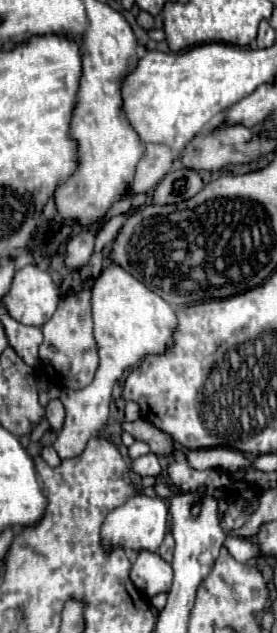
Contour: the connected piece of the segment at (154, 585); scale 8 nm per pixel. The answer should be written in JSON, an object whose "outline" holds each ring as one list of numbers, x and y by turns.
{"outline":[[141,551,137,555,137,561,133,563,131,581,147,597,153,597,157,593,167,593,173,581,173,569,157,553]]}

